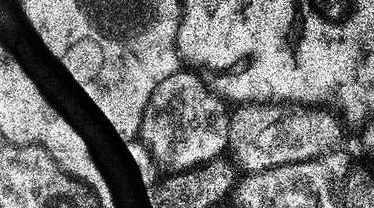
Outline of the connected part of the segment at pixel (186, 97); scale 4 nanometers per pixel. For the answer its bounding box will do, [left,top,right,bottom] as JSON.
[139,71,229,171]

